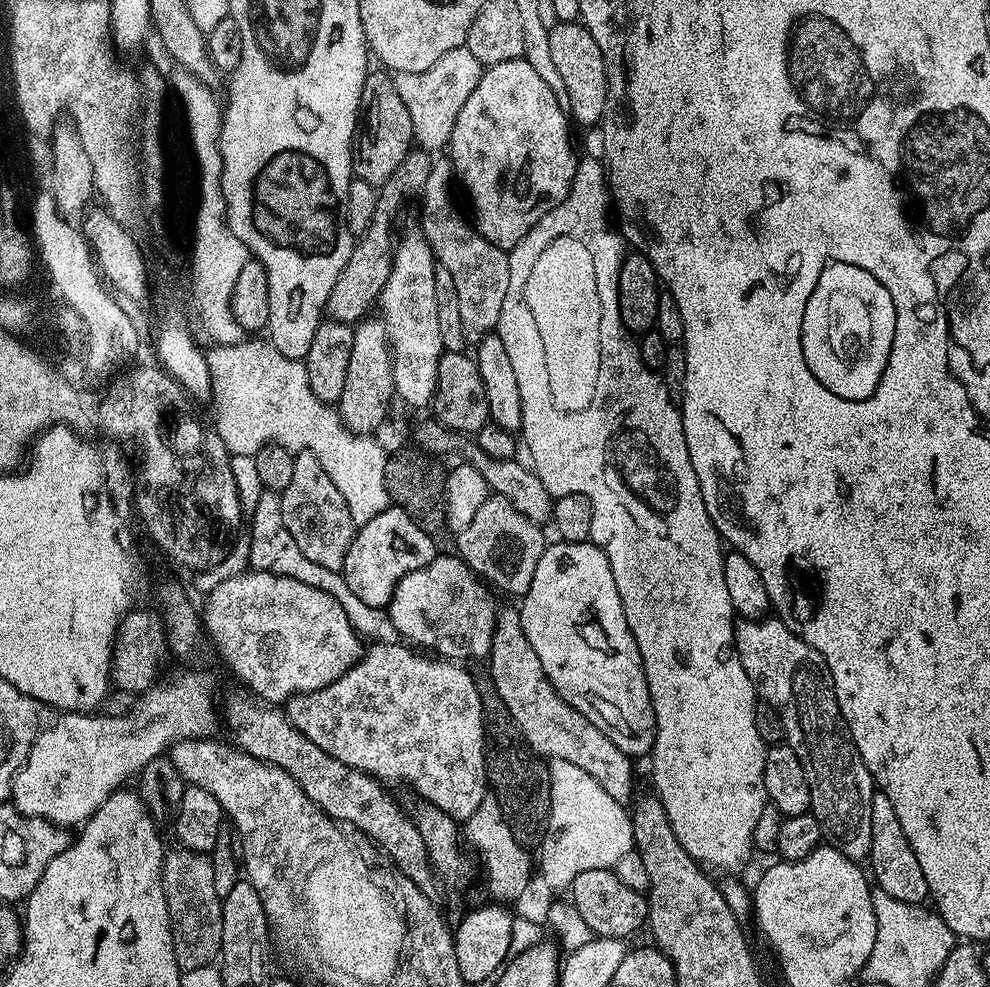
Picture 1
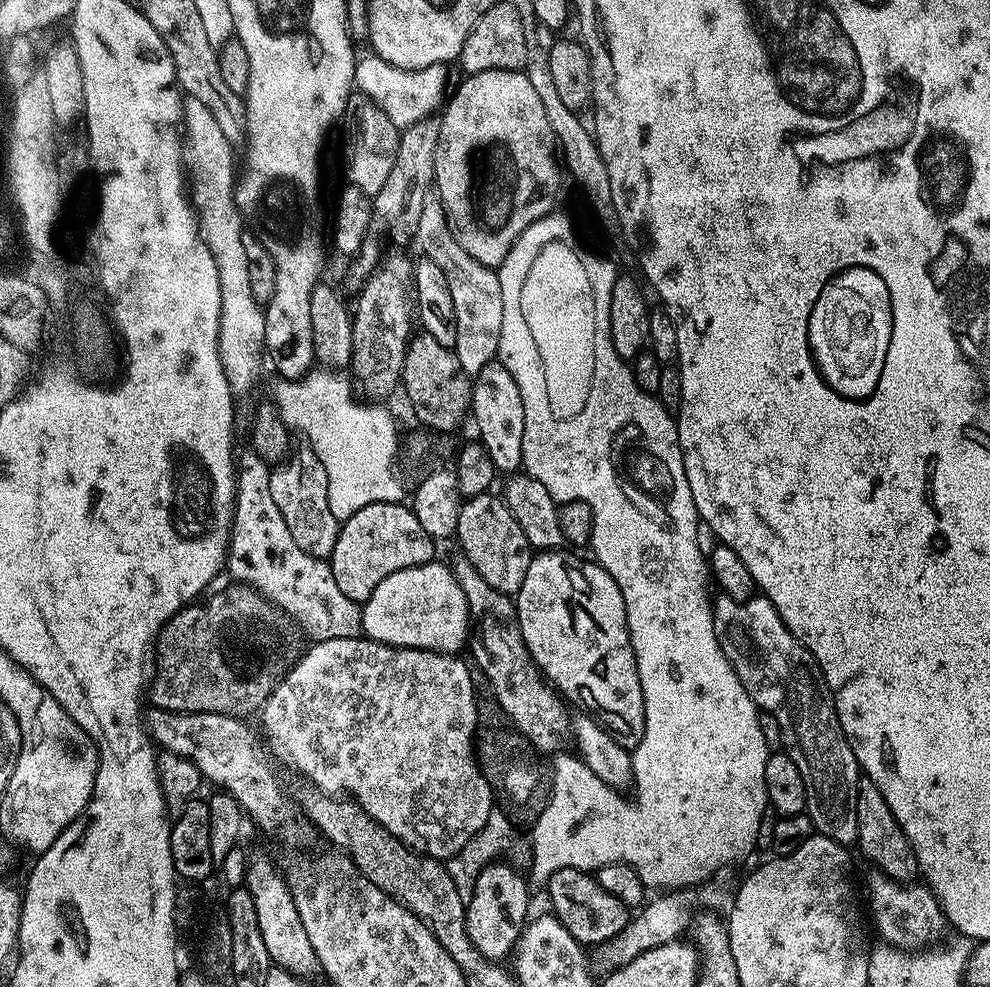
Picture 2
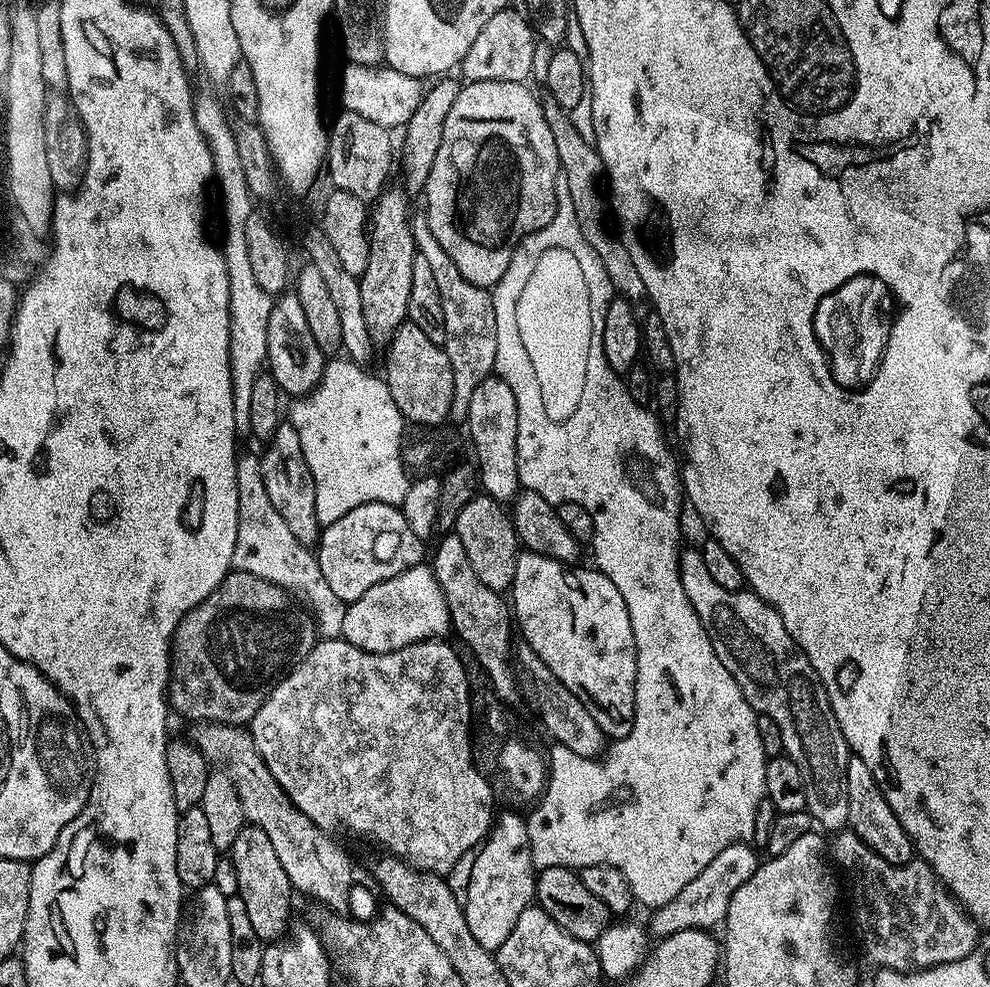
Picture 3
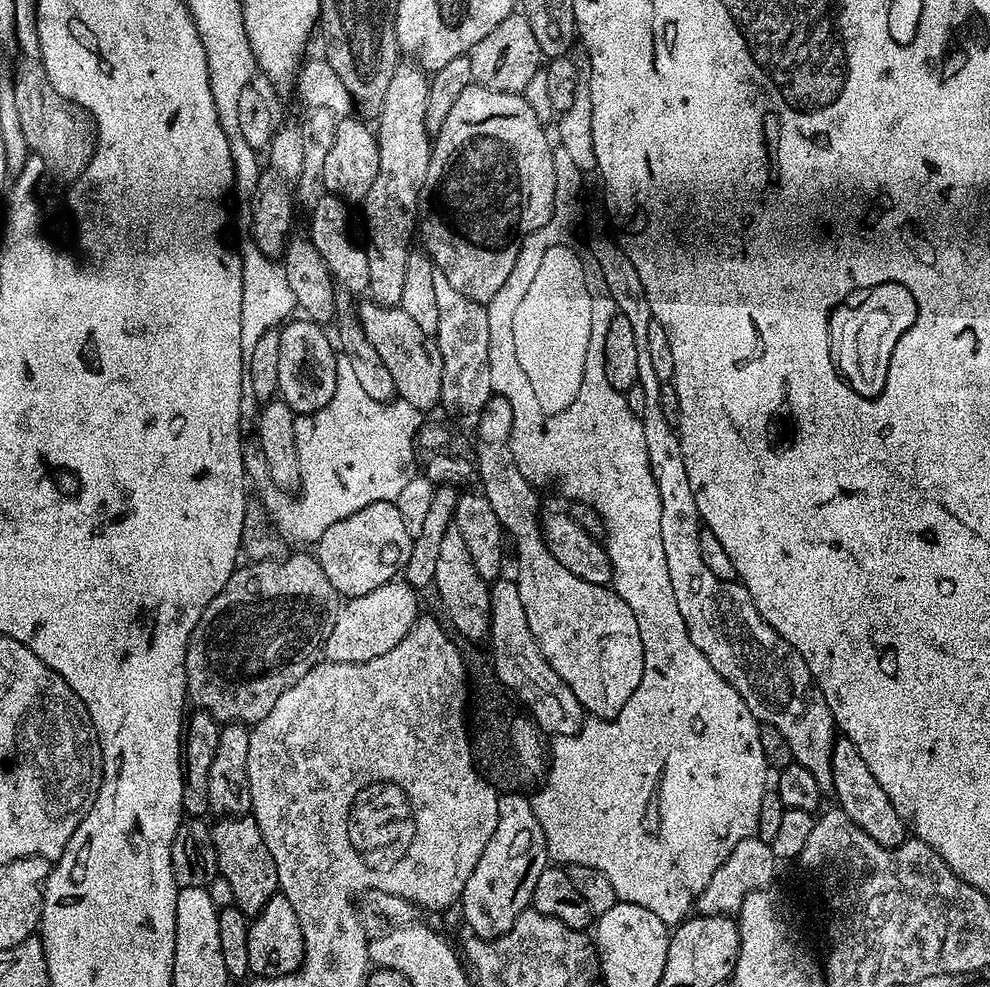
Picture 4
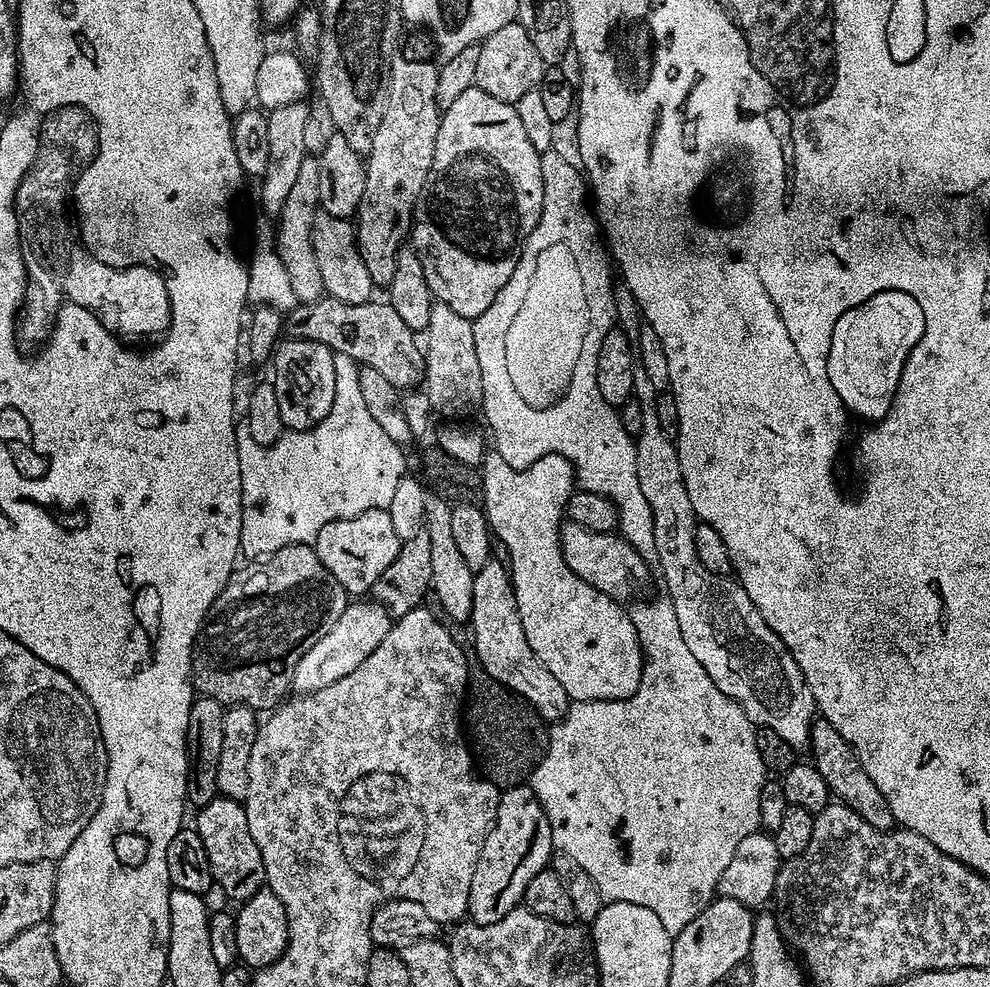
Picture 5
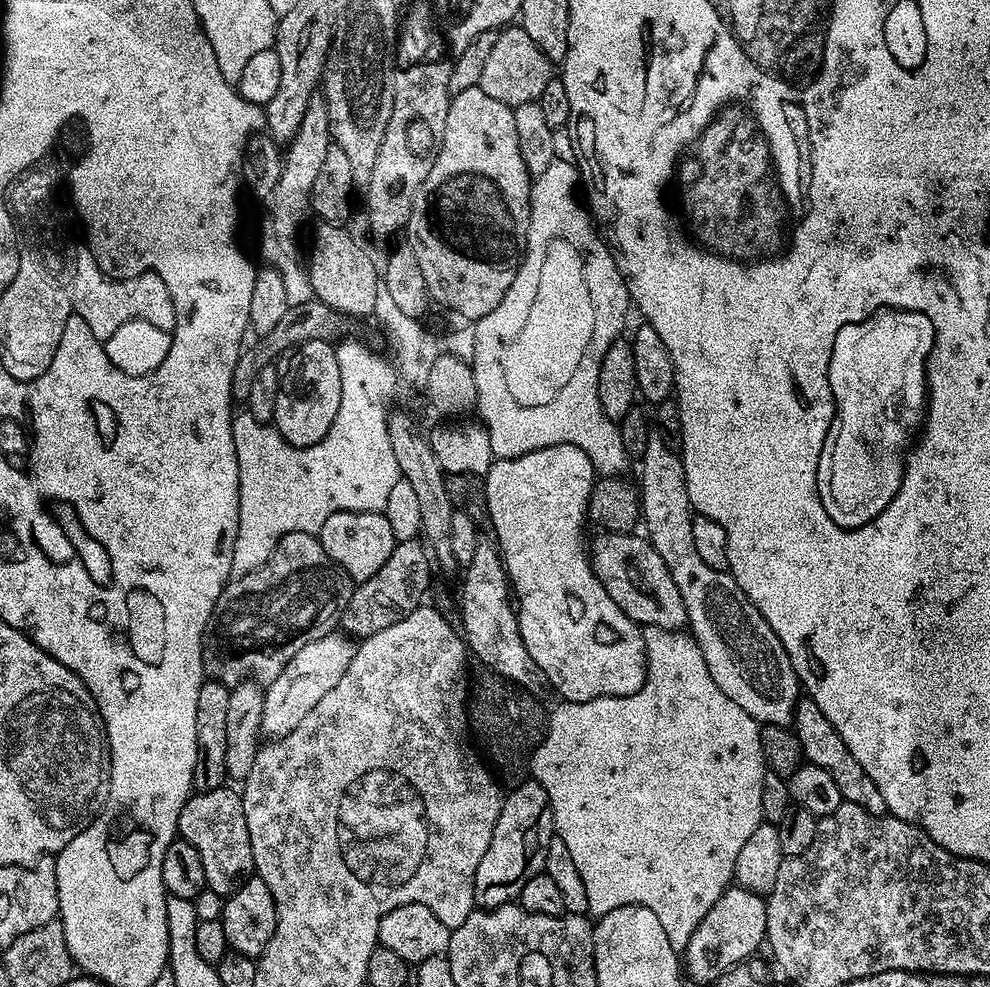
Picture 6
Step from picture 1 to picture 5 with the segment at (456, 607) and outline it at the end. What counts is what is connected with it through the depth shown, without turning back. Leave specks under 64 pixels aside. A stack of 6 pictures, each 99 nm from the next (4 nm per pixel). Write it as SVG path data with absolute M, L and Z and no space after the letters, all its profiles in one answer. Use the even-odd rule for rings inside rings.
M352 602L345 608L344 613L330 626L330 630L298 662L298 666L292 675L291 691L296 694L317 692L326 686L330 686L338 678L346 678L350 670L358 670L378 646L388 631L392 629L394 620L387 608L379 602L372 604L360 604L364 602Z

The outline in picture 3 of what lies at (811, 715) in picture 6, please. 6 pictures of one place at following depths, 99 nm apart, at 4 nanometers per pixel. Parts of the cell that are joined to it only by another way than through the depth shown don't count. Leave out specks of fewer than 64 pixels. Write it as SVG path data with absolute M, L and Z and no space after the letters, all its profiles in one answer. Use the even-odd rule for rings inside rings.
M849 755L846 766L846 799L850 801L847 827L858 834L858 838L862 838L862 842L866 842L874 854L886 858L886 862L891 864L907 864L913 859L912 839L906 834L902 822L898 822L898 814L890 810L890 802L874 778L870 766L854 755Z

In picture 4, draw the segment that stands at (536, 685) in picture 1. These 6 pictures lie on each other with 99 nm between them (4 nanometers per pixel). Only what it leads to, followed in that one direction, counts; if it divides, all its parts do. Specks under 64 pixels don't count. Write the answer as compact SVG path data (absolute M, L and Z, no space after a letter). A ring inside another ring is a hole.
M455 527L442 534L442 546L438 546L438 566L434 589L444 603L444 612L448 620L461 633L463 639L473 642L483 641L488 634L488 623L492 617L492 593L489 581L479 576L474 562L467 552L466 543Z

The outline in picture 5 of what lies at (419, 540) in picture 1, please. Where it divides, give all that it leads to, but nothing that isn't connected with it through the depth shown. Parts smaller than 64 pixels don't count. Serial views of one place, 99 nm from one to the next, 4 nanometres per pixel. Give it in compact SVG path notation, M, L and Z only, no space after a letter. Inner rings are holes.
M371 508L362 514L354 514L350 518L326 522L326 526L322 526L322 530L318 530L314 547L322 566L326 566L326 570L330 570L330 574L334 574L334 578L343 586L349 597L360 598L363 597L360 596L363 592L371 593L378 578L382 578L386 566L390 566L390 562L394 562L394 558L398 558L401 543L393 523L390 522L388 509Z

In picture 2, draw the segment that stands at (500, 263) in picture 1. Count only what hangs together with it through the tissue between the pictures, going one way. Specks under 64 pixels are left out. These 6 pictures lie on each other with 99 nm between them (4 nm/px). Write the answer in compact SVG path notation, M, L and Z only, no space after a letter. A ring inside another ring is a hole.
M429 194L426 202L422 202L422 214L418 218L418 230L414 237L414 244L415 247L418 246L424 251L421 253L430 262L434 262L441 268L442 274L446 274L446 283L450 285L450 298L454 302L455 326L457 327L453 352L464 372L469 376L475 376L480 372L482 366L495 359L498 354L497 346L500 341L502 326L502 286L497 269L487 268L482 262L470 258L470 254L466 254L466 250L462 250L462 246L458 246L458 242L448 225L442 202L436 194Z

